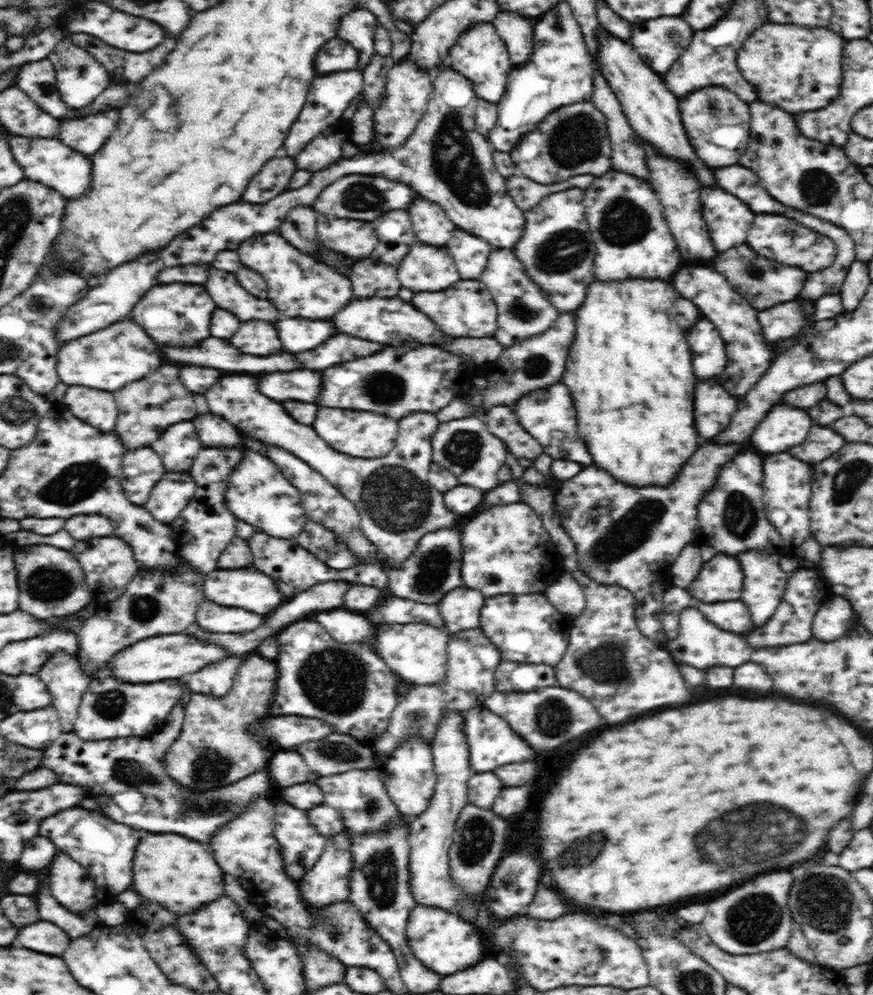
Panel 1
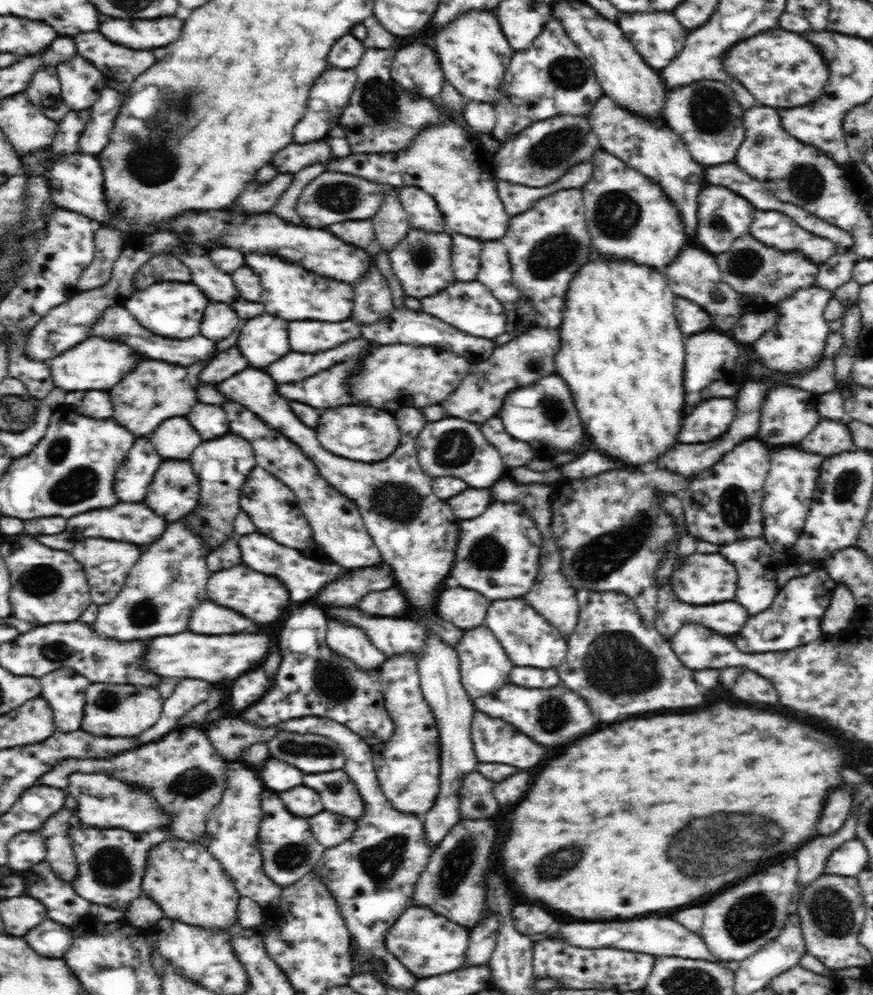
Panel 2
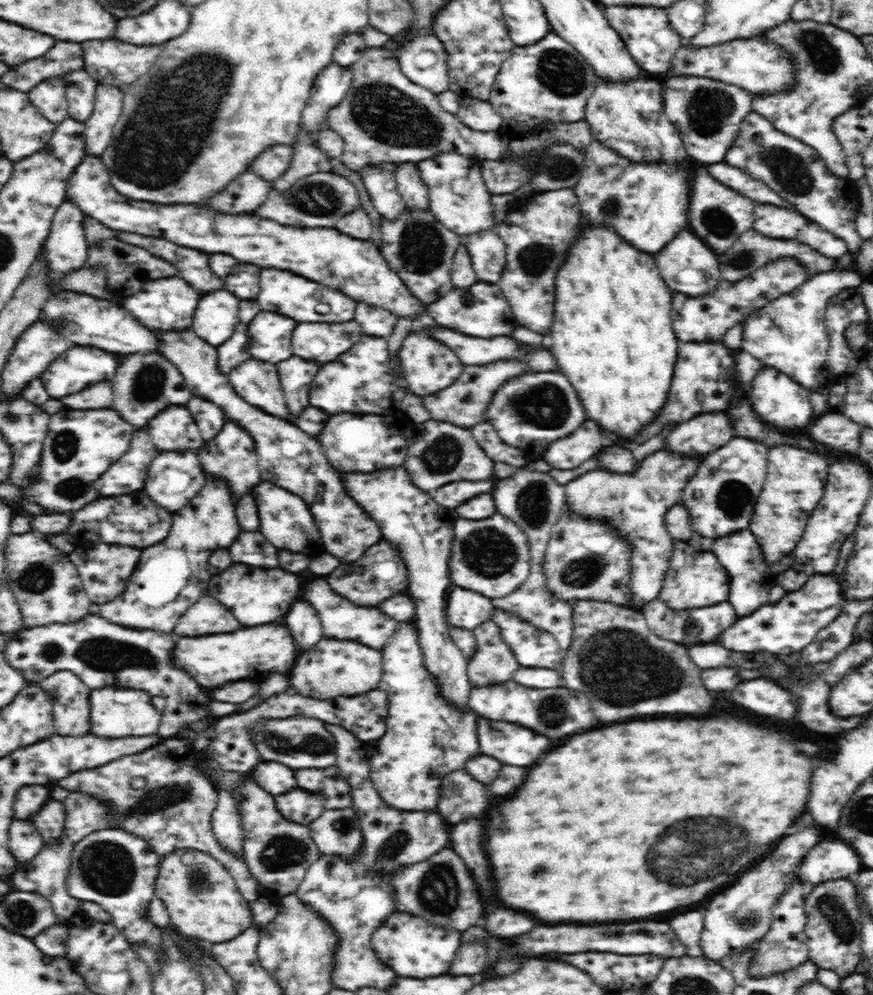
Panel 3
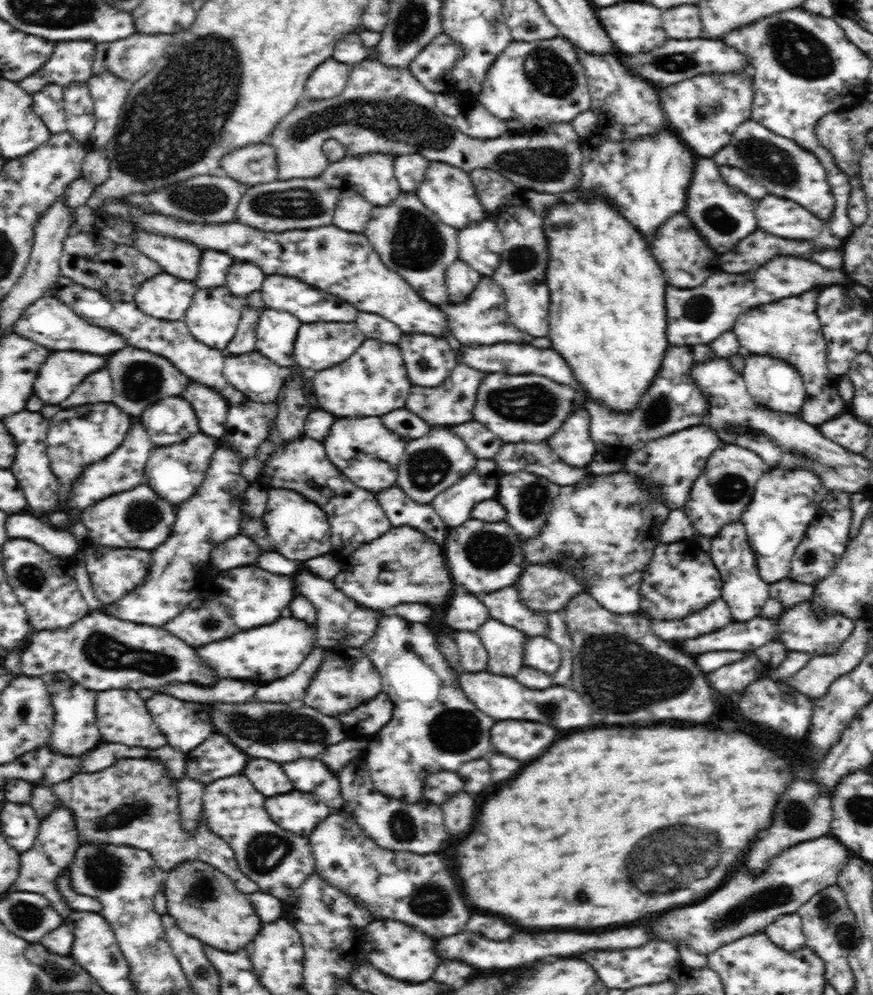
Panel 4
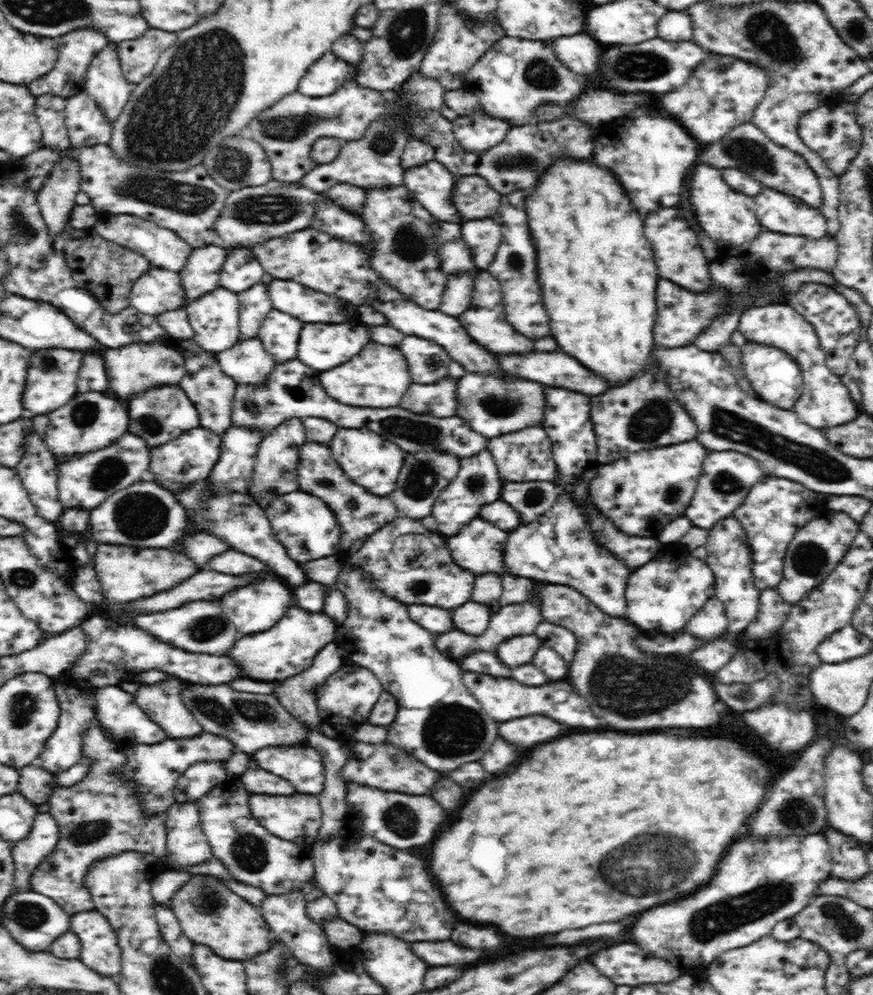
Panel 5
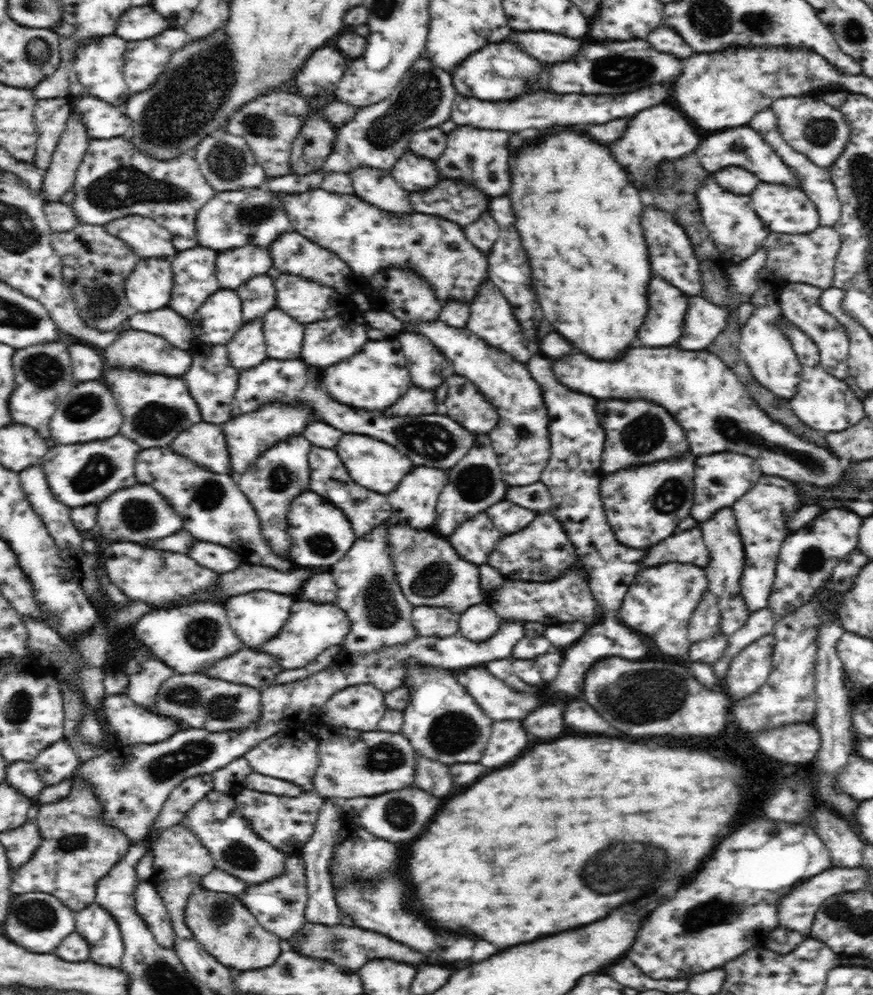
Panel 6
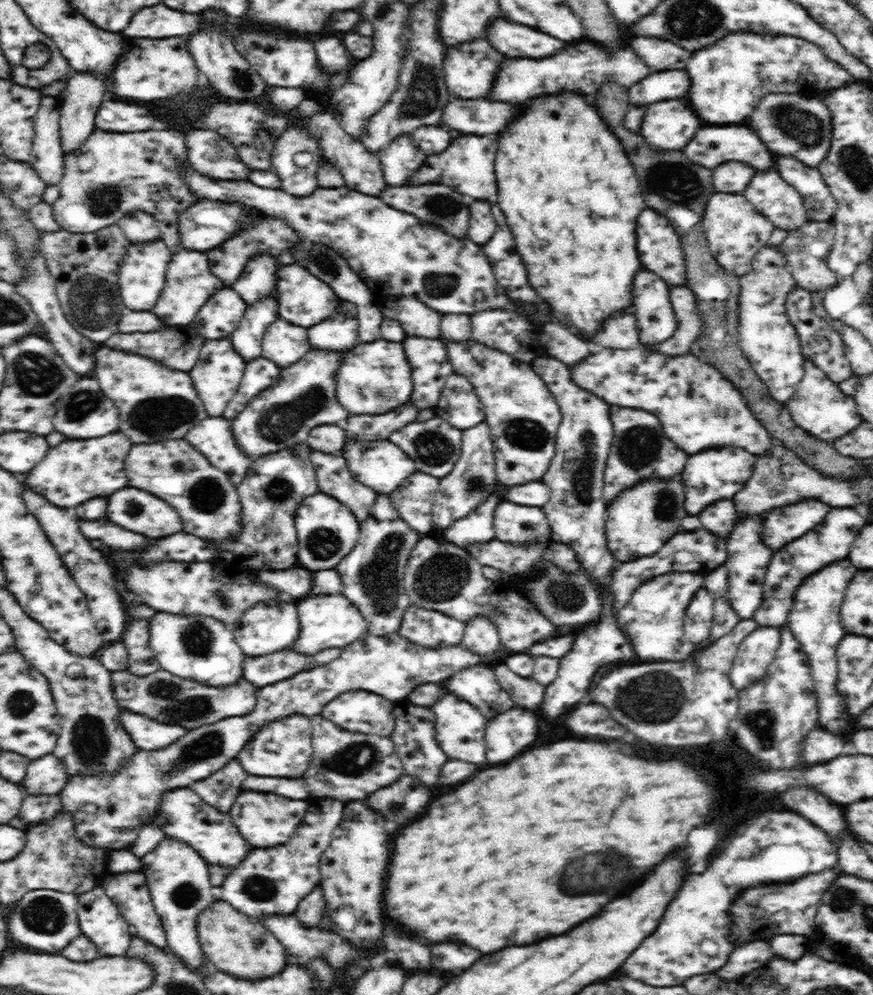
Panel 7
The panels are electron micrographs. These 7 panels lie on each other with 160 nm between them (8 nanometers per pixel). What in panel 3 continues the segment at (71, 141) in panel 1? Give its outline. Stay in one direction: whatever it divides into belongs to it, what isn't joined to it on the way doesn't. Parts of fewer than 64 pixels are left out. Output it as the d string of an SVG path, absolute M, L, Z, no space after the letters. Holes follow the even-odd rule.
M98 85L95 107L90 118L83 122L86 126L85 151L88 155L101 157L111 143L115 124L123 107L124 88Z

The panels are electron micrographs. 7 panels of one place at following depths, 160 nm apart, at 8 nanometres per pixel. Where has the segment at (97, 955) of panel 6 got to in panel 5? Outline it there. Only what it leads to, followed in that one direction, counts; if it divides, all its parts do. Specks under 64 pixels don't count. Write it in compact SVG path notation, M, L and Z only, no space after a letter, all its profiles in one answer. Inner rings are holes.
M96 909L78 912L71 918L70 930L84 944L79 959L104 976L120 976L121 948L109 920Z

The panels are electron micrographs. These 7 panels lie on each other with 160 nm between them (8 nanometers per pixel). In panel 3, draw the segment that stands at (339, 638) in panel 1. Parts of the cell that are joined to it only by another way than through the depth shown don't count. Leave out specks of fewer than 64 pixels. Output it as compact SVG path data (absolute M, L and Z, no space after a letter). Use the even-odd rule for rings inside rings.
M326 638L311 649L303 650L293 666L291 686L302 696L316 700L328 700L336 696L358 696L379 689L383 672L383 656L380 650L356 641Z

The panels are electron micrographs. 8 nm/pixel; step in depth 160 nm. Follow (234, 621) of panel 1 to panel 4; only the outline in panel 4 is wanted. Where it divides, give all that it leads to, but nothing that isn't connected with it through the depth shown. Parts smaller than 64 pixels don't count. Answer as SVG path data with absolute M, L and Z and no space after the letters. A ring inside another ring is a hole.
M198 598L192 601L188 608L182 610L180 616L172 618L162 628L182 638L188 646L194 648L200 648L216 640L224 640L240 632L232 618L228 616L228 612L218 602Z

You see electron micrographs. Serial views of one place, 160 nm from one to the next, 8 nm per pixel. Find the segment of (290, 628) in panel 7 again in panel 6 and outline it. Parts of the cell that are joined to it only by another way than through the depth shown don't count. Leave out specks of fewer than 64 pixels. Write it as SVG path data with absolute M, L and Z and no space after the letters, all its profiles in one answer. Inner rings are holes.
M258 590L258 592L248 592L248 594L228 598L224 602L224 609L236 636L248 648L255 648L280 634L280 628L284 628L284 625L288 623L288 616L291 614L290 608L293 604L292 596Z

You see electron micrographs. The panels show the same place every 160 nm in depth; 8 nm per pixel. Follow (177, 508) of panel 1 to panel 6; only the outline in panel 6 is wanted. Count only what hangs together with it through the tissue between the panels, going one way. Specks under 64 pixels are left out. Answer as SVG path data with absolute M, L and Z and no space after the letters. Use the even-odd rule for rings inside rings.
M200 422L182 431L169 444L176 453L212 472L233 476L221 424Z

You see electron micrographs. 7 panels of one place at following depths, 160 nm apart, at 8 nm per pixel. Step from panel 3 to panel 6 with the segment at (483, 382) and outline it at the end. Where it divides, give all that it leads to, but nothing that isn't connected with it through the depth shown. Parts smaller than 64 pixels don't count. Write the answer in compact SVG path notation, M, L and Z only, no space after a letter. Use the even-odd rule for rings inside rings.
M410 388L394 406L384 410L384 416L420 416L436 413L434 390Z

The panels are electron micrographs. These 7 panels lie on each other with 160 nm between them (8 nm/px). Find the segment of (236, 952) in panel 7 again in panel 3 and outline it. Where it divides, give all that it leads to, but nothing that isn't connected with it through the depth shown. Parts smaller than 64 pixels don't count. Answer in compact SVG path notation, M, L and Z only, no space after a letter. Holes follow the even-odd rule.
M180 848L162 857L154 894L167 908L171 925L186 937L218 944L254 926L249 901L242 896L231 873L206 852Z

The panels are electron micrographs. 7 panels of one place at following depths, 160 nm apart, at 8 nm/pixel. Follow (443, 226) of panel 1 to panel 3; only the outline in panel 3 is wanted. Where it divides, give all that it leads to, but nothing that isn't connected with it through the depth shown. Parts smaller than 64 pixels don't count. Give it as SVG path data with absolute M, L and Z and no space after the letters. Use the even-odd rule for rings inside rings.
M414 163L393 165L398 192L408 209L430 209L428 187L420 177L420 171Z

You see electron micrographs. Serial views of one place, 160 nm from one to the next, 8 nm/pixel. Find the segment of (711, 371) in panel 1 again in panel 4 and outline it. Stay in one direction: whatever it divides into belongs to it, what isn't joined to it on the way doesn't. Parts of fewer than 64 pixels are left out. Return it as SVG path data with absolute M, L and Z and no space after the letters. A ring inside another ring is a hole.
M707 345L673 346L667 349L662 359L662 368L656 373L652 386L638 400L636 408L627 413L612 412L596 400L588 400L584 406L590 415L590 436L596 450L606 459L621 460L630 452L642 448L643 444L674 432L696 426L707 425L710 405L703 392L691 378L691 368L696 363L706 363L715 359L714 351Z

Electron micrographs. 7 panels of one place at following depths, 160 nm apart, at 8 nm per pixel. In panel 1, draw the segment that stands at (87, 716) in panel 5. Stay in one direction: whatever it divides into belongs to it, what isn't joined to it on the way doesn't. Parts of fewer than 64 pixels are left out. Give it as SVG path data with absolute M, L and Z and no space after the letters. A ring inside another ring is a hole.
M67 652L52 654L37 674L52 695L52 704L60 716L64 732L70 732L76 720L80 698L88 690L92 678L82 671L78 659Z

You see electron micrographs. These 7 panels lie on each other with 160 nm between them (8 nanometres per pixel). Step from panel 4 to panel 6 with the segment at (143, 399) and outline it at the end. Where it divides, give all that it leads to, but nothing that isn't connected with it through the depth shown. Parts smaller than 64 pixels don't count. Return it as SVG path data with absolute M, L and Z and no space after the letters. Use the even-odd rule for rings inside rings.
M122 332L118 338L112 342L112 346L104 348L106 364L108 366L118 366L118 368L136 368L142 372L152 372L154 375L164 375L169 377L182 377L192 364L192 355L186 350L180 350L161 336L152 336L149 332Z

